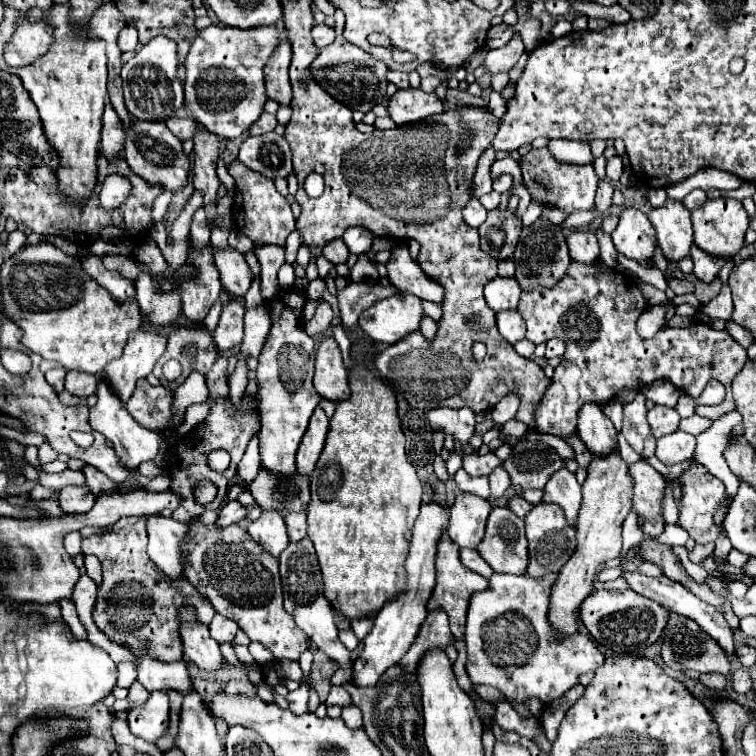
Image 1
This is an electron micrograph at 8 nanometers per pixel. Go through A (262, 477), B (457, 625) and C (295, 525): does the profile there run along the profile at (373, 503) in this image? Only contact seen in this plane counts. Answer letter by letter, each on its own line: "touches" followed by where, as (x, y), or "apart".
A: touches (310, 492)
B: apart
C: touches (307, 523)

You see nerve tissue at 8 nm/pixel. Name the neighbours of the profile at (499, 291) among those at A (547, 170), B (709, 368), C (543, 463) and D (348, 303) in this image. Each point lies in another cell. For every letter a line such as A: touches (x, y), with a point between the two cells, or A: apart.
A: apart
B: touches (519, 300)
C: apart
D: apart

